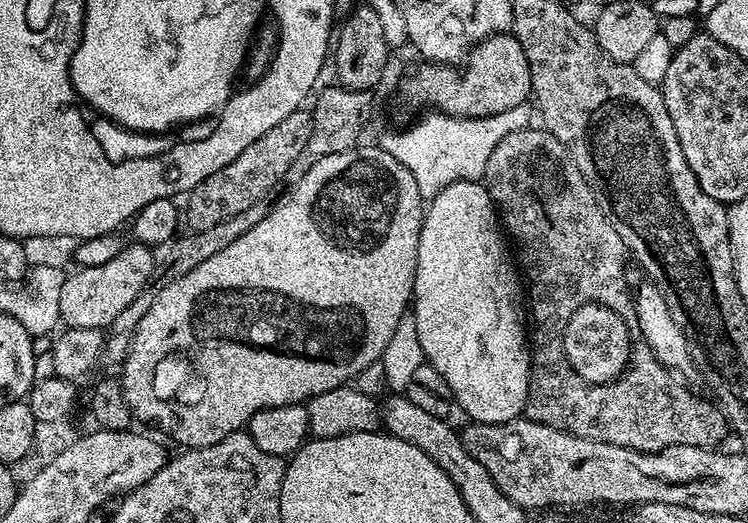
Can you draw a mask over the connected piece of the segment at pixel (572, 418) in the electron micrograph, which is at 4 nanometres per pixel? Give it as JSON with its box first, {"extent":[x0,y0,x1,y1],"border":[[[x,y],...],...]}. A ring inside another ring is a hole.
{"extent":[523,331,730,452],"border":[[[538,331],[532,336],[532,369],[528,375],[528,393],[524,403],[523,415],[534,422],[542,422],[542,426],[554,426],[554,430],[562,430],[574,434],[578,438],[594,438],[598,442],[610,442],[614,446],[626,446],[630,450],[639,452],[660,452],[670,446],[698,446],[712,448],[724,435],[729,435],[730,429],[723,411],[711,399],[703,400],[695,396],[688,384],[681,382],[679,386],[666,386],[662,392],[652,388],[630,388],[630,392],[620,392],[620,386],[611,384],[591,384],[582,379],[570,364],[563,364],[561,360],[554,360],[552,352],[556,351],[554,343],[545,331]]]}

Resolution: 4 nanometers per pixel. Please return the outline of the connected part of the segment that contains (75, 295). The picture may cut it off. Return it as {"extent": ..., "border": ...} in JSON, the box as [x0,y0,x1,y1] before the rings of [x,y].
{"extent":[60,242,154,330],"border":[[[132,242],[114,258],[110,258],[110,262],[102,262],[102,266],[77,267],[73,276],[65,275],[64,285],[60,288],[61,321],[69,328],[90,326],[101,330],[107,329],[108,324],[114,322],[114,318],[118,318],[118,314],[122,314],[122,310],[126,310],[126,306],[130,306],[130,302],[134,302],[134,298],[138,298],[141,290],[149,287],[154,267],[152,252],[153,249],[149,245]]]}

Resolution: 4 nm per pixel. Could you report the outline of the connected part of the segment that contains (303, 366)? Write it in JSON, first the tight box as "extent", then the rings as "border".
{"extent":[122,146,426,449],"border":[[[357,146],[342,154],[318,158],[318,162],[314,162],[310,170],[306,170],[306,174],[302,174],[302,178],[298,178],[298,182],[287,190],[289,192],[280,201],[272,204],[270,214],[266,214],[258,226],[246,230],[246,234],[226,246],[226,250],[218,250],[214,258],[206,258],[206,262],[194,266],[190,274],[182,274],[182,278],[172,280],[161,292],[156,293],[156,300],[150,310],[146,310],[146,318],[138,322],[122,369],[124,397],[139,423],[141,420],[157,428],[161,437],[169,436],[174,443],[181,444],[181,449],[214,446],[222,442],[222,438],[241,431],[248,420],[258,414],[258,410],[304,404],[318,394],[326,394],[326,390],[342,388],[355,381],[359,372],[383,357],[386,342],[390,342],[390,337],[394,335],[399,319],[409,311],[418,262],[418,238],[426,204],[418,190],[418,182],[414,182],[414,174],[410,174],[410,170],[406,170],[398,158],[390,158],[390,154],[379,146]]]}

